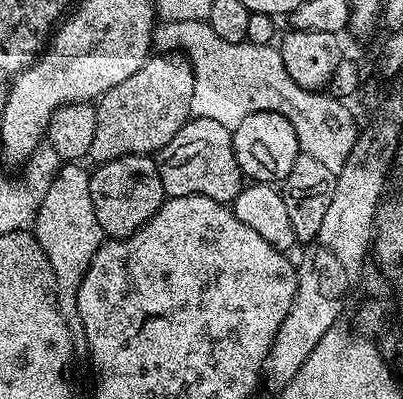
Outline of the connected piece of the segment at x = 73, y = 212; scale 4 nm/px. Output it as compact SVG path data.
M80 163L63 164L48 187L35 219L34 234L39 245L44 249L52 267L54 293L61 316L69 325L75 348L86 344L83 322L78 316L78 293L80 281L91 263L92 257L102 246L105 235L100 229L92 206L90 174Z

